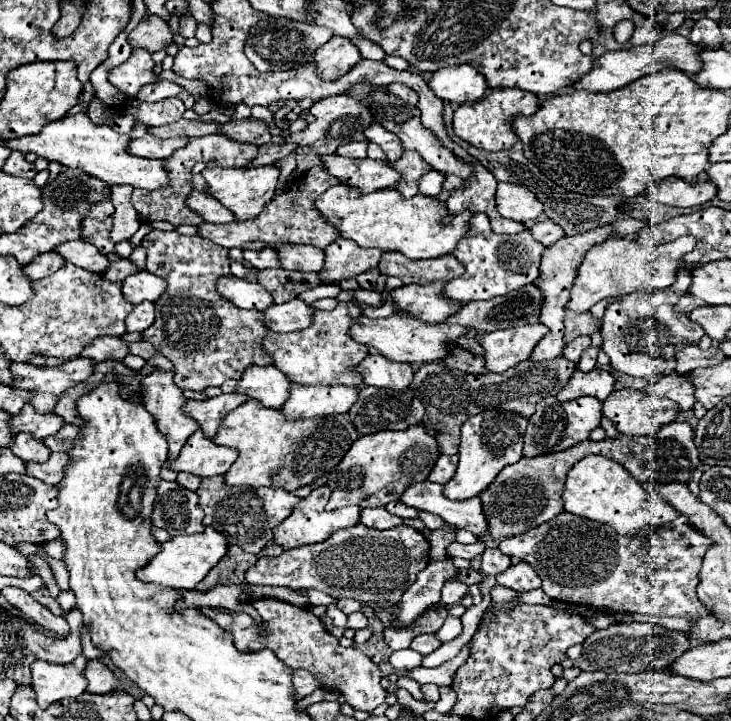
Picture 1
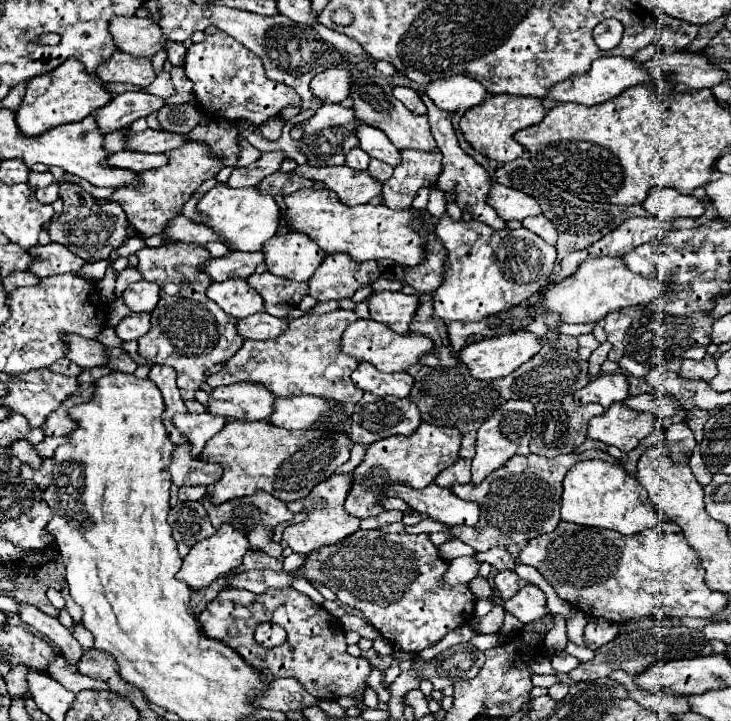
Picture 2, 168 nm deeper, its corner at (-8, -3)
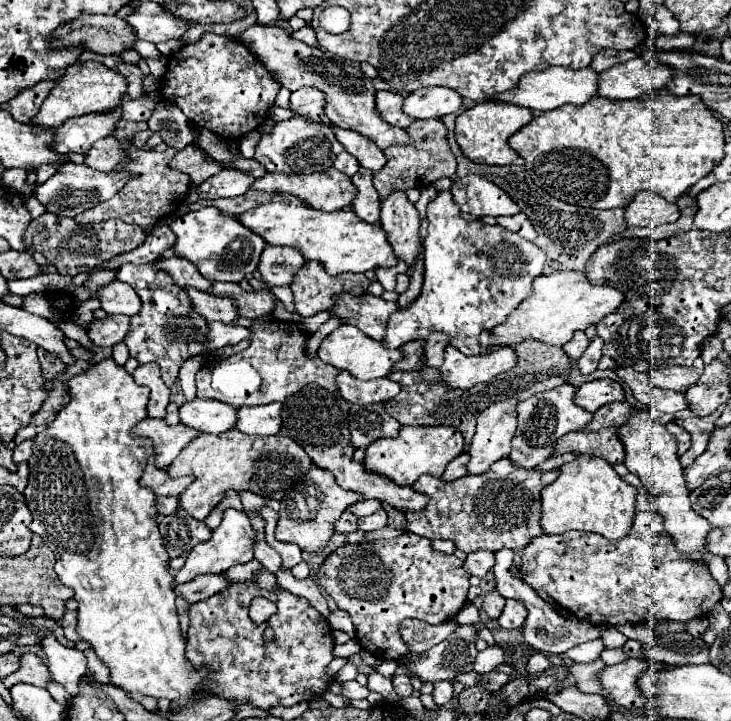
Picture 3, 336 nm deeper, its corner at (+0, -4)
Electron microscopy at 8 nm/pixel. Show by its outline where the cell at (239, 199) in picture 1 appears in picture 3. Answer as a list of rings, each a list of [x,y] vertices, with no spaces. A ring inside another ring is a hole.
[[[204,206],[196,212],[188,212],[170,226],[172,232],[178,236],[174,244],[178,256],[196,262],[196,266],[200,266],[200,272],[212,280],[224,280],[224,282],[244,280],[246,274],[256,270],[258,258],[266,246],[264,238],[256,236],[252,230],[240,224],[236,216],[222,214],[214,206]]]

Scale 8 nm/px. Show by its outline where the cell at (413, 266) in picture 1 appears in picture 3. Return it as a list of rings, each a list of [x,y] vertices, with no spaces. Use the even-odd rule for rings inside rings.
[[[392,192],[382,202],[380,224],[388,234],[396,258],[406,262],[408,272],[412,272],[412,266],[422,252],[422,240],[418,234],[420,214],[414,204],[408,202],[404,192]]]

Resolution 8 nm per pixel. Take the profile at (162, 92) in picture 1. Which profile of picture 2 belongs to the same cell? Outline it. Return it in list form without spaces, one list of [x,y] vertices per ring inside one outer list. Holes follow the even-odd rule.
[[[144,91],[122,93],[122,95],[116,95],[108,105],[98,109],[94,119],[100,133],[108,135],[112,131],[130,127],[136,119],[148,117],[152,111],[158,111],[162,105],[164,105],[164,99]]]

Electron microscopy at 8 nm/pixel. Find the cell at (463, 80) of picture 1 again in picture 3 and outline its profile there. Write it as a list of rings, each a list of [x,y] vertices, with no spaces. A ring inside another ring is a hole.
[[[428,86],[408,94],[404,100],[404,112],[416,120],[442,118],[446,114],[460,110],[460,106],[462,106],[462,96],[446,86]]]

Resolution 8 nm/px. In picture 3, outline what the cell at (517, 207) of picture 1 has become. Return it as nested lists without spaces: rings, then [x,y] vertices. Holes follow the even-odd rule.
[[[464,176],[454,178],[452,182],[452,198],[460,206],[462,212],[470,212],[476,218],[482,216],[510,216],[518,214],[520,206],[496,184],[488,182],[482,176]]]

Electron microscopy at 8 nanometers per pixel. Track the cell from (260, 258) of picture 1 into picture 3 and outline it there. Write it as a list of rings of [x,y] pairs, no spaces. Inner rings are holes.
[[[174,256],[174,258],[170,258],[170,260],[158,260],[156,266],[158,266],[160,270],[172,274],[174,282],[176,282],[178,286],[182,286],[182,288],[194,286],[194,288],[198,288],[198,290],[208,290],[208,288],[214,284],[214,280],[204,278],[204,276],[200,274],[200,270],[198,270],[196,264],[192,264],[192,262],[186,260],[186,258],[180,258],[180,256]]]

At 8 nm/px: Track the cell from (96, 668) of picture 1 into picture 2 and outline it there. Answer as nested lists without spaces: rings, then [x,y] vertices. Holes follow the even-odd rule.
[[[60,653],[48,665],[48,669],[44,669],[44,673],[48,673],[52,679],[56,679],[60,685],[64,685],[72,693],[78,693],[84,689],[108,689],[104,681],[96,681],[96,679],[90,679],[86,675],[80,675],[74,667],[66,665],[66,661]]]

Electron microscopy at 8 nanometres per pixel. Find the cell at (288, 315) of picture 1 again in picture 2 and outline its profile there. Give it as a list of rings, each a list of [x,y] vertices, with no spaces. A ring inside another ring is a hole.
[[[260,311],[252,317],[240,319],[236,329],[240,331],[240,337],[254,339],[254,341],[266,341],[266,339],[272,339],[272,337],[278,337],[280,333],[284,333],[286,325],[288,325],[286,319],[278,319],[278,317],[272,317],[264,311]]]

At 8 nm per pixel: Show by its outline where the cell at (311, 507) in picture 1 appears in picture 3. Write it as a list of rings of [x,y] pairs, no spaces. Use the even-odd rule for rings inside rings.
[[[312,468],[312,472],[308,472],[308,478],[304,478],[304,482],[300,482],[300,486],[292,490],[292,494],[286,494],[280,500],[282,508],[276,526],[276,540],[298,544],[306,552],[318,552],[328,544],[330,536],[334,534],[334,524],[338,522],[344,508],[358,500],[360,494],[340,488],[336,478],[328,470]]]

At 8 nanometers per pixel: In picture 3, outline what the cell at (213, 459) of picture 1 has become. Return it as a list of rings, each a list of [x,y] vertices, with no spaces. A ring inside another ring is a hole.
[[[156,454],[150,456],[150,462],[144,470],[144,476],[140,480],[140,484],[148,486],[156,496],[180,496],[188,484],[192,484],[196,478],[194,476],[182,476],[182,478],[172,478],[168,474],[168,470],[164,468],[156,468]]]

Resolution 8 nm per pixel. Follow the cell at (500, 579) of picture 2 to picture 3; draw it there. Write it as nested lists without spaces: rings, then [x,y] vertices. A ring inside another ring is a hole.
[[[492,590],[492,592],[488,592],[488,594],[484,596],[482,608],[486,610],[486,614],[488,614],[490,618],[498,618],[500,612],[502,612],[502,608],[504,608],[504,598],[500,598],[500,594],[498,594],[496,590]]]

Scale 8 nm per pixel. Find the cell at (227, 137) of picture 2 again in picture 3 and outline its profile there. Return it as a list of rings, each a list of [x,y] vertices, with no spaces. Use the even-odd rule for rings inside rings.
[[[188,144],[184,150],[180,150],[172,162],[172,168],[186,172],[194,184],[202,184],[204,180],[208,180],[210,176],[218,174],[220,170],[224,170],[224,166],[220,162],[216,162],[214,158],[210,158],[200,146],[196,144]]]

